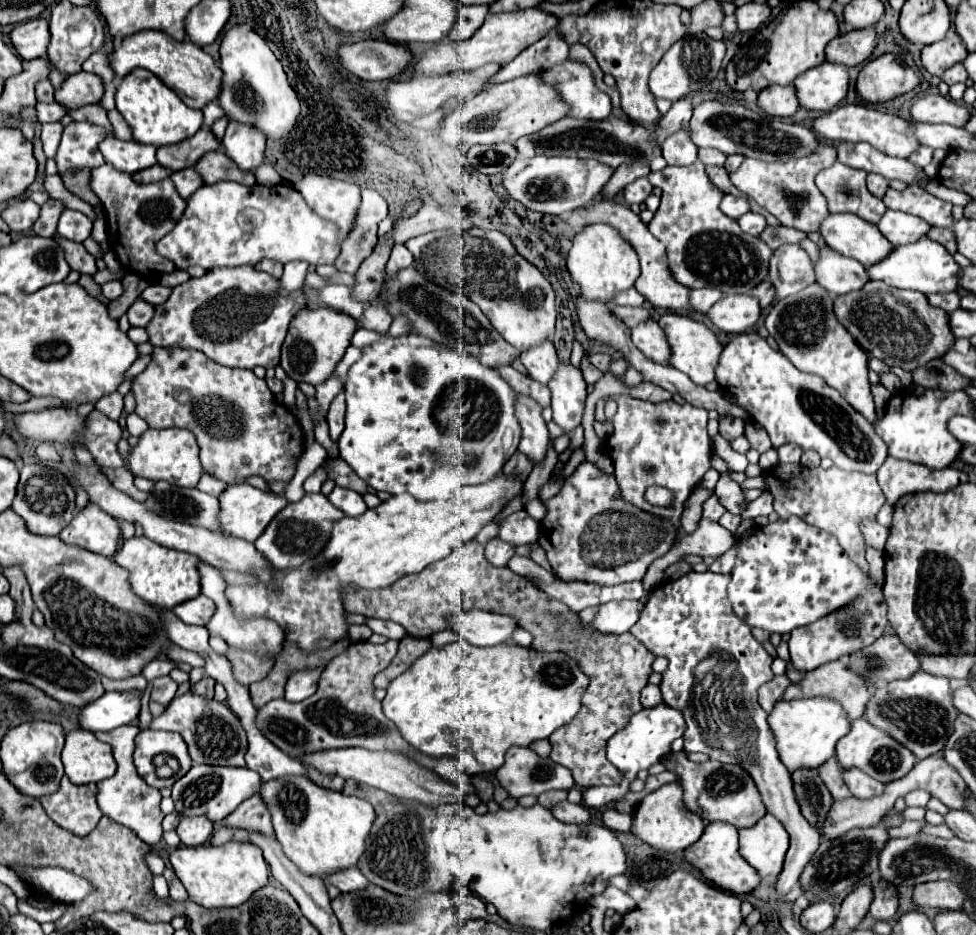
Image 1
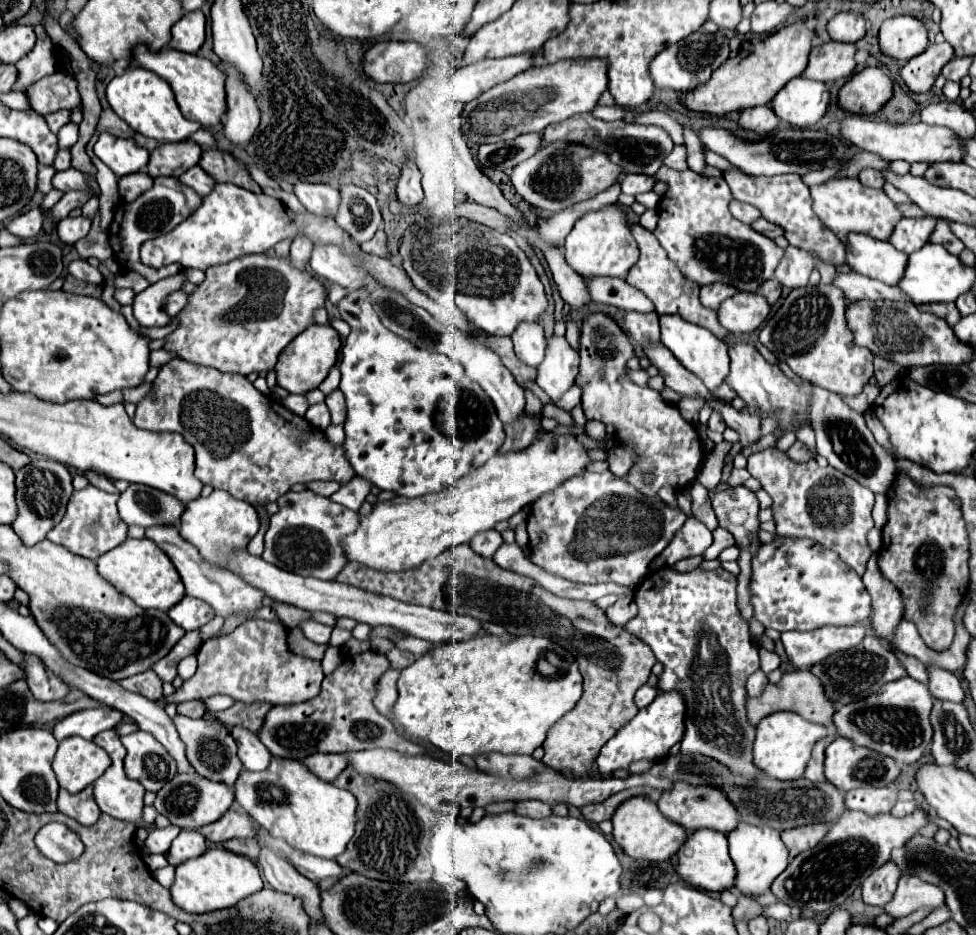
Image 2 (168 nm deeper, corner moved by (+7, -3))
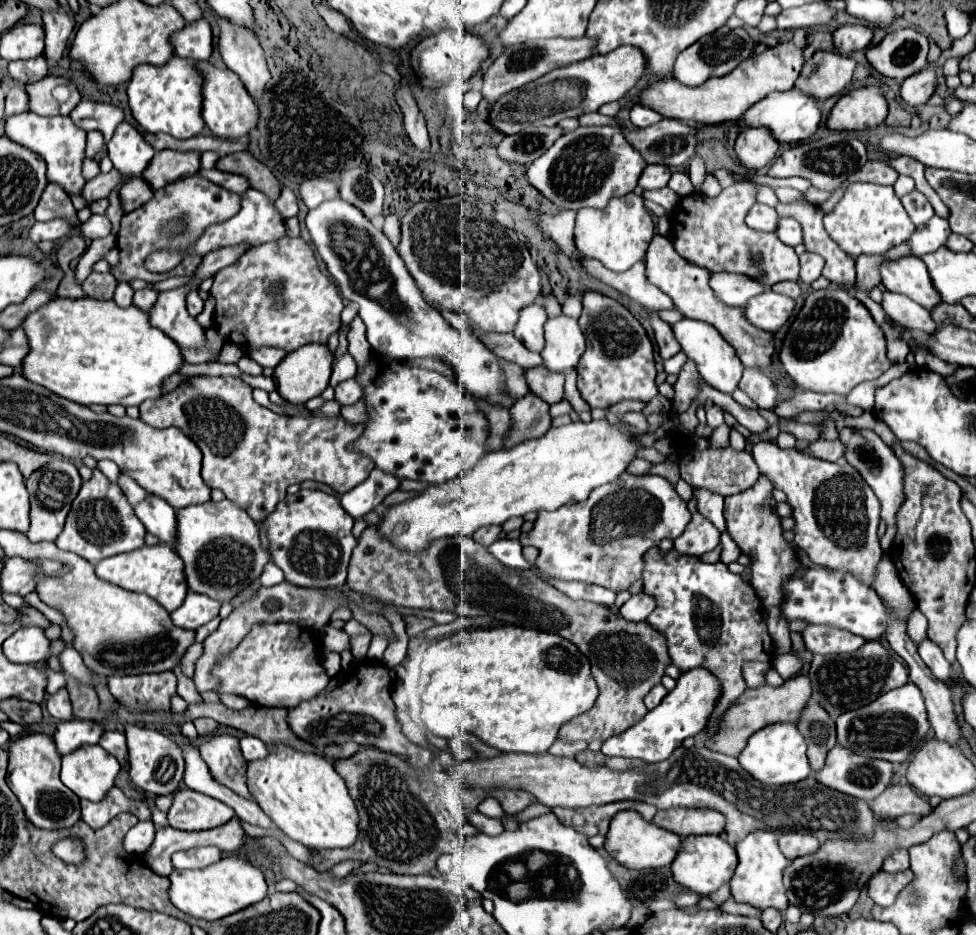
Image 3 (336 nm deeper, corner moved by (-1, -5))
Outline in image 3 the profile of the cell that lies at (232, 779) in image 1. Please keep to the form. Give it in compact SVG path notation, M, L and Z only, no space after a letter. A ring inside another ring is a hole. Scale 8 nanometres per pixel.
M182 788L172 794L168 822L178 830L208 830L226 824L230 818L234 818L232 808L224 806L216 798L190 788Z

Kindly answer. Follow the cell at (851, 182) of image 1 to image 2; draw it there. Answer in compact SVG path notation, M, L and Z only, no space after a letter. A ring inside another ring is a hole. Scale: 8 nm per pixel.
M842 178L842 180L828 180L826 184L818 184L810 188L812 200L814 200L814 212L816 216L828 226L842 242L846 242L846 236L856 234L868 234L876 240L888 240L892 234L892 228L896 222L900 222L904 216L900 214L900 208L884 194L884 190L872 190L868 186L862 186L858 178Z

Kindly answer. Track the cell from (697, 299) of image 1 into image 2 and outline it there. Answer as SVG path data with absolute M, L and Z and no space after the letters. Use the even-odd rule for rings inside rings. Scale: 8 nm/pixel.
M714 282L712 286L702 286L700 290L700 300L708 308L718 308L726 298L734 296L738 290L732 290L732 286L724 286L720 282Z

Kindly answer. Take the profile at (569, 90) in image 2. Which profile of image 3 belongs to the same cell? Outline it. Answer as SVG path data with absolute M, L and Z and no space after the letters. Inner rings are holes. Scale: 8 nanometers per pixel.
M620 46L610 54L592 54L586 60L574 62L570 66L556 68L538 80L524 84L508 94L504 94L498 102L492 104L488 122L504 136L518 134L528 126L556 126L564 118L578 118L588 112L598 112L600 106L620 100L636 82L644 76L644 56L640 56L638 48Z

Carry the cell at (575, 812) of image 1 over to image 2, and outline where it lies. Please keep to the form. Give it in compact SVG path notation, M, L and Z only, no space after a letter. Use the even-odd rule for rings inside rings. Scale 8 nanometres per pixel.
M522 800L522 802L516 802L514 812L530 818L546 818L552 814L552 808L540 800Z

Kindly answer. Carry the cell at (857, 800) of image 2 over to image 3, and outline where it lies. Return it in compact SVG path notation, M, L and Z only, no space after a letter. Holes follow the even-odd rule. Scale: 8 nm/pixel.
M896 784L896 786L888 786L880 796L876 796L870 802L870 810L876 816L884 816L884 818L892 816L892 818L896 818L896 816L902 816L906 812L926 816L932 808L928 804L928 800L918 796L912 786Z

